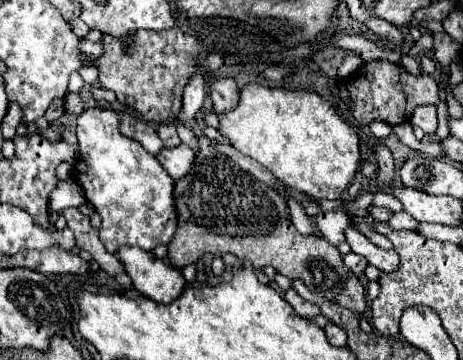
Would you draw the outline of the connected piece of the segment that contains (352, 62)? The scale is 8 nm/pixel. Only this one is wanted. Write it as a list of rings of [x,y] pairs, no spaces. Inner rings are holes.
[[[349,54],[349,56],[345,56],[343,64],[339,66],[339,76],[349,76],[349,74],[353,74],[361,64],[363,64],[363,60],[361,60],[359,54]]]

